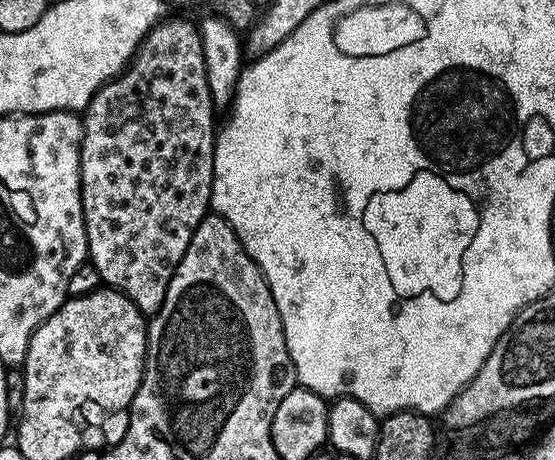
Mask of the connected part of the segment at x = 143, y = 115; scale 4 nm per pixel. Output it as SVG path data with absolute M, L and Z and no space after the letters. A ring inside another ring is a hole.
M164 17L156 26L150 28L148 35L141 41L127 67L118 76L102 84L94 93L82 112L84 136L80 138L80 192L82 193L82 209L86 225L86 241L88 242L88 259L98 269L101 284L121 291L138 309L151 317L162 305L166 297L166 289L175 277L178 265L190 245L190 237L194 237L194 229L209 214L212 201L212 178L214 177L214 149L218 130L217 112L212 106L210 85L206 81L206 61L202 57L200 44L200 28L188 19L169 19Z

